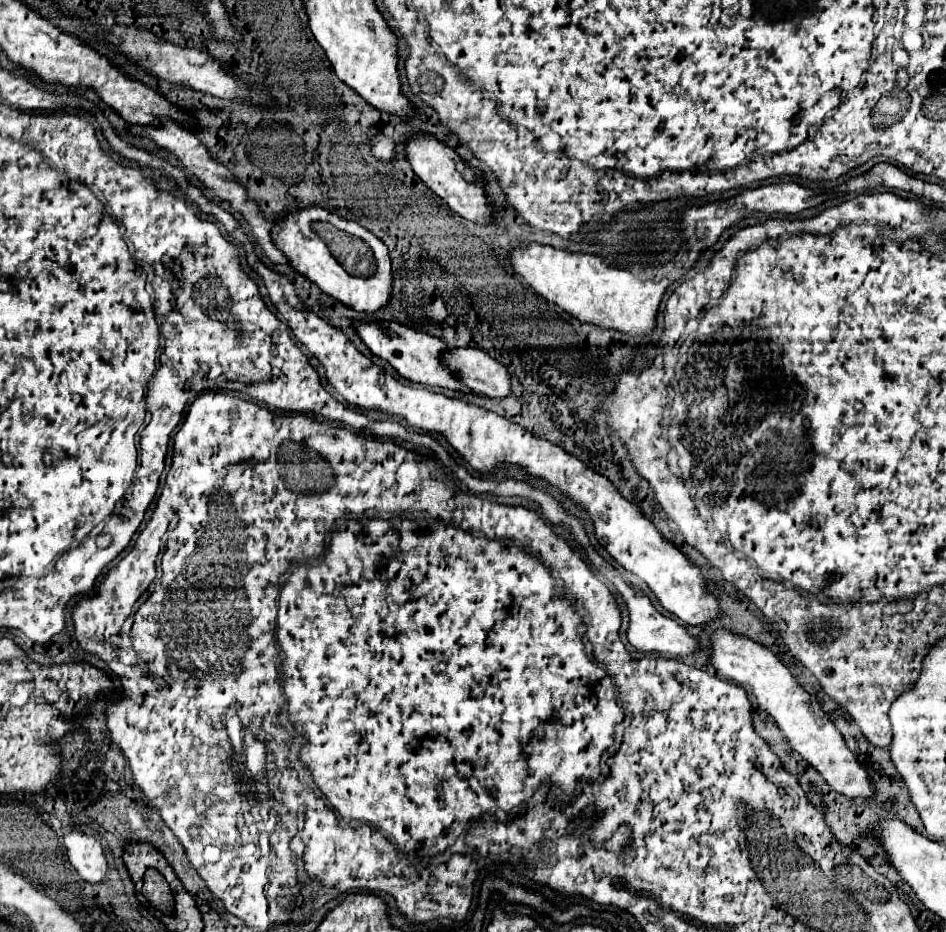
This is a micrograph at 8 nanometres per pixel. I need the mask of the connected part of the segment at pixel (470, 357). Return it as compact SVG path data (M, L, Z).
M450 348L442 354L444 364L454 370L462 384L490 398L506 398L512 394L510 372L504 364L478 348Z

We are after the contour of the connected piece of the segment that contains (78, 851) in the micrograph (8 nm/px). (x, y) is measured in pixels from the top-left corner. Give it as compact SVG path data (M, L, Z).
M70 830L64 834L64 848L74 870L90 884L102 884L106 880L108 864L100 842L82 830Z

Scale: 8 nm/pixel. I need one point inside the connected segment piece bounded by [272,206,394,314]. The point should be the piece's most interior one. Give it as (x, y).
(294, 234)

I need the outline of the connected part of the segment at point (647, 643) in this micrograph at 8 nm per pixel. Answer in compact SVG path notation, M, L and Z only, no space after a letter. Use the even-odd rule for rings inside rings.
M622 586L620 594L624 596L624 602L630 612L630 628L628 628L628 642L640 650L640 652L658 652L658 654L672 654L676 658L694 654L700 650L700 642L688 634L684 626L680 626L676 620L660 614L650 598L638 598L636 592L630 586Z

